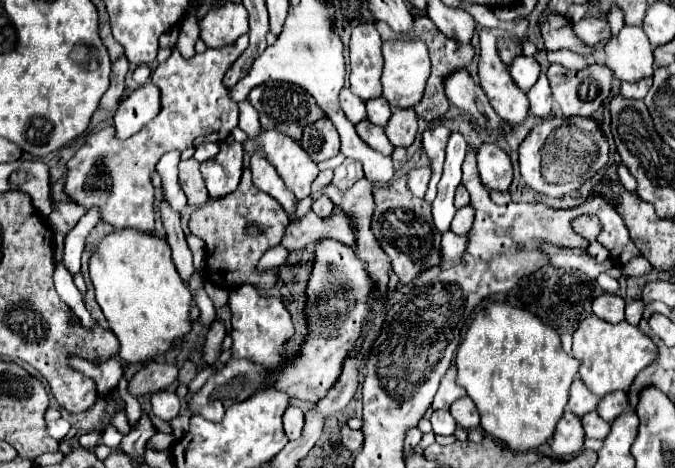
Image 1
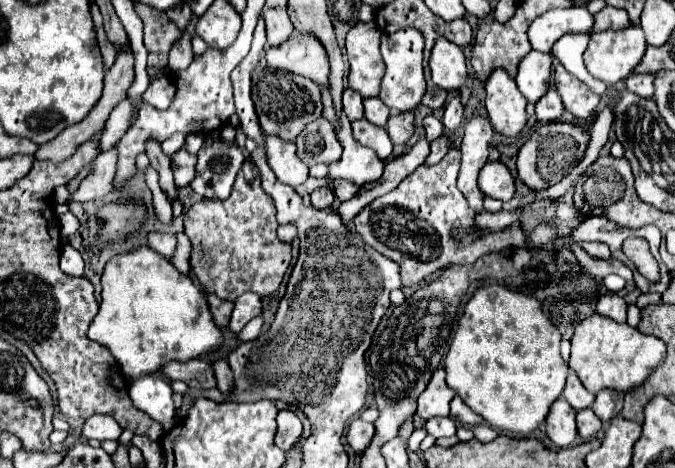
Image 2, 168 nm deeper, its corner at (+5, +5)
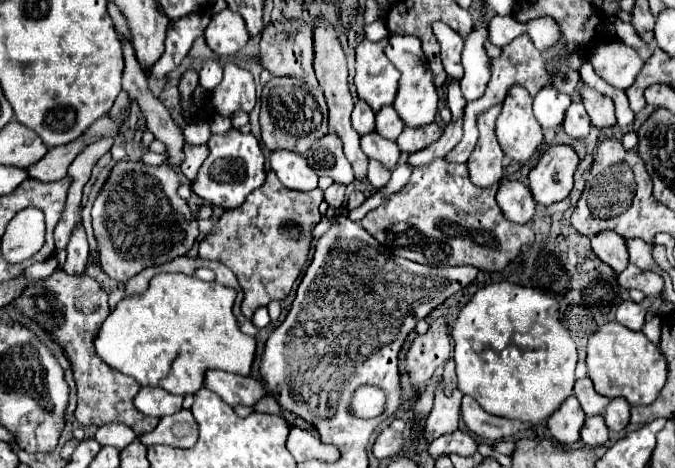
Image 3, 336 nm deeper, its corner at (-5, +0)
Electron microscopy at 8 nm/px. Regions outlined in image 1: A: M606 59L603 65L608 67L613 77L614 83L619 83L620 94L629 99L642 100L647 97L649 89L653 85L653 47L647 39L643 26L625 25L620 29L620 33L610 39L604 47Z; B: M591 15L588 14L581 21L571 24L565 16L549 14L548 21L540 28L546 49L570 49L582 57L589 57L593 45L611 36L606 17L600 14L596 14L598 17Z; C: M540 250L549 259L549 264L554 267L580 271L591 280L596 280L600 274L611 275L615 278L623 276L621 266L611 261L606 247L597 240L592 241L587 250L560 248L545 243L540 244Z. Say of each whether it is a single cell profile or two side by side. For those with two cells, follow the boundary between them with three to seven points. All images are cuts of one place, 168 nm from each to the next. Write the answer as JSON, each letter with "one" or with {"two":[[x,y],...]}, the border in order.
{"A":{"two":[[652,76],[645,76],[634,82],[621,81],[619,83]]},"B":{"two":[[572,24],[573,32],[591,46]]},"C":{"two":[[587,250],[593,258],[600,262],[608,257]]}}

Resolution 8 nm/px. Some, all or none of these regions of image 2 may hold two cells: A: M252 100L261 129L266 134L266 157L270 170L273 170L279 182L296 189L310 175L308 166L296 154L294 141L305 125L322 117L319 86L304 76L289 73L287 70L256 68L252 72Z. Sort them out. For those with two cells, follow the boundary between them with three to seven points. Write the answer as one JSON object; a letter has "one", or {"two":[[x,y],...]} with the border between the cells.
{"A":{"two":[[266,135],[274,134],[293,142]]}}

